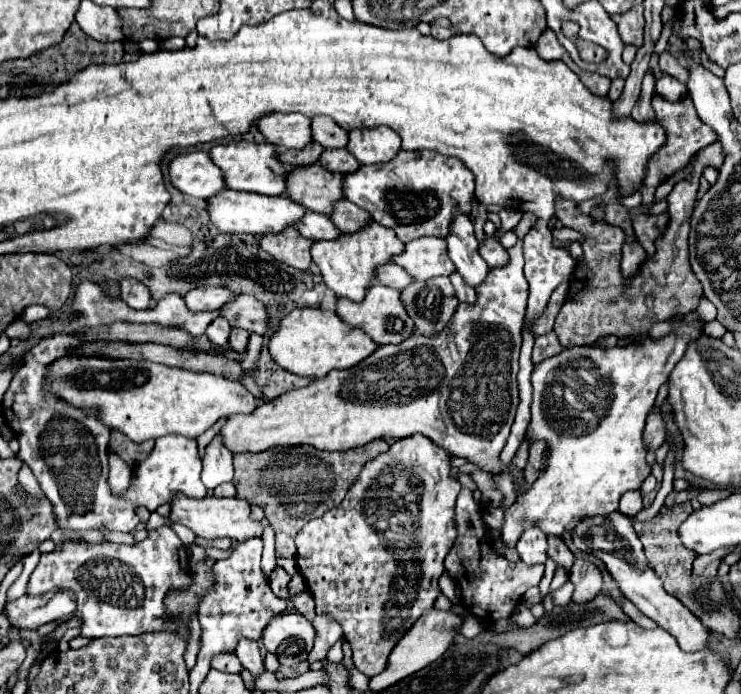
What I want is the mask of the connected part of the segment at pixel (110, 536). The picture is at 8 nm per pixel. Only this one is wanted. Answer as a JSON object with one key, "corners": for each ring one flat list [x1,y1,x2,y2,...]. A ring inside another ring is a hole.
{"corners":[[102,531,102,532,104,538,110,542,128,545,133,545,136,543,136,540,131,536,130,533,123,533,119,531]]}

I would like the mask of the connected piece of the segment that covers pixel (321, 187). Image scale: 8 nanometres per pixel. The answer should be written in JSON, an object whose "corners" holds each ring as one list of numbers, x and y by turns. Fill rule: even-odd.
{"corners":[[310,165,294,169,288,175,288,195,308,211,330,215,334,211,334,201,344,197,342,193,342,173,332,173,322,165]]}

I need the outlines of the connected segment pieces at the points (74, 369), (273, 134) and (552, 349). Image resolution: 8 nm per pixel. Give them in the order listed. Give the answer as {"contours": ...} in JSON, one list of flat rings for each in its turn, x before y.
{"contours":[[[64,357,50,365,46,385,52,393,78,407,98,407,100,419,122,431,132,441,158,439,170,433,200,437,218,419,236,413,252,413,254,395,238,381,204,371,188,371,152,361]],[[272,113,258,121,260,133,266,137,268,143,284,147,284,149,304,149,312,143,312,129,310,119,300,113]],[[550,334,542,335,534,339,534,347,532,351,533,364,538,364,546,358,559,354,564,347,560,344,558,336,557,342,550,342]]]}

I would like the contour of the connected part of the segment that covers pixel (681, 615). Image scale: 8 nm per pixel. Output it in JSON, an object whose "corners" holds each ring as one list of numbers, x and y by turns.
{"corners":[[650,507,644,509,642,513,638,513,636,517,626,517,620,511,608,513,604,517,586,517,586,521,580,521,572,529,572,541,574,541,578,551,584,551,584,553,598,557,606,565,612,579,618,583,618,589,622,591,622,595,626,599,630,599,646,617,654,619,658,623,658,627,672,633,684,651,706,649,708,637,710,637,708,629,676,597,666,593,660,577,650,567,650,563,644,555,644,547,642,547,636,531,632,527,632,521,650,519,650,517,652,517]]}

